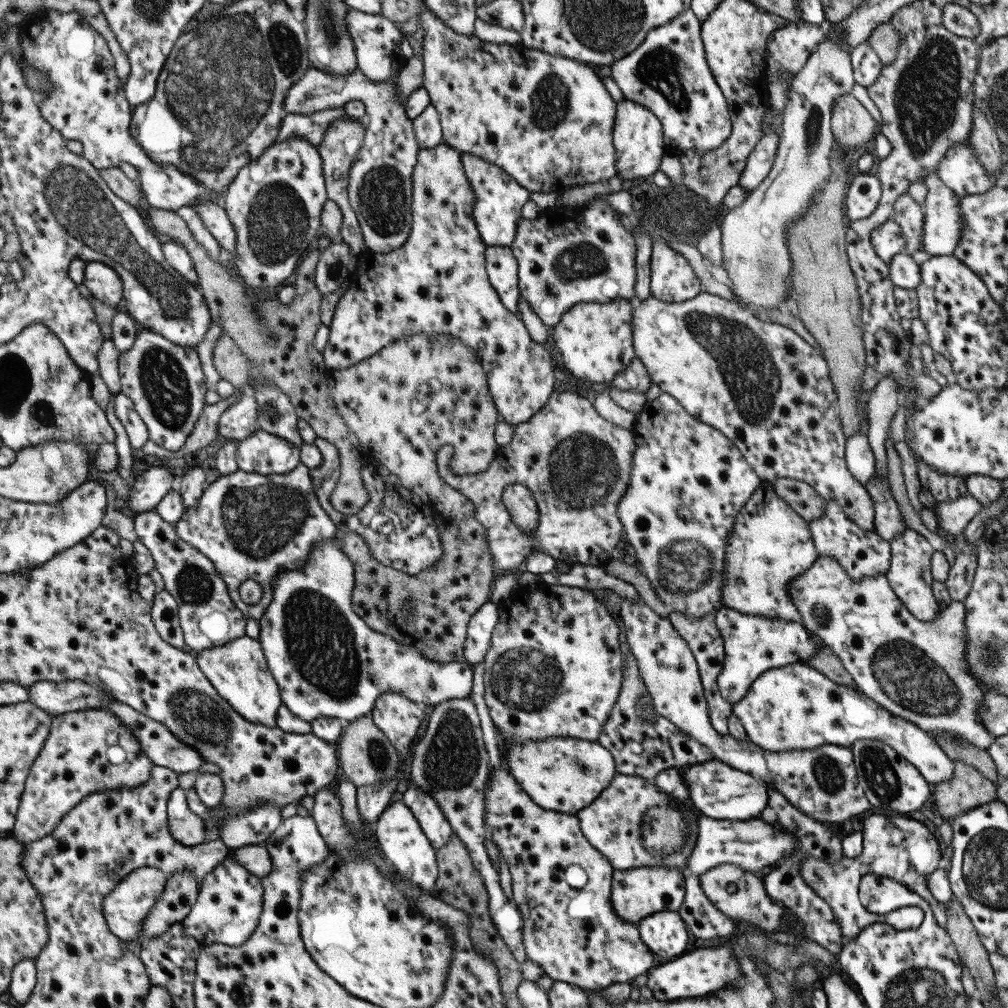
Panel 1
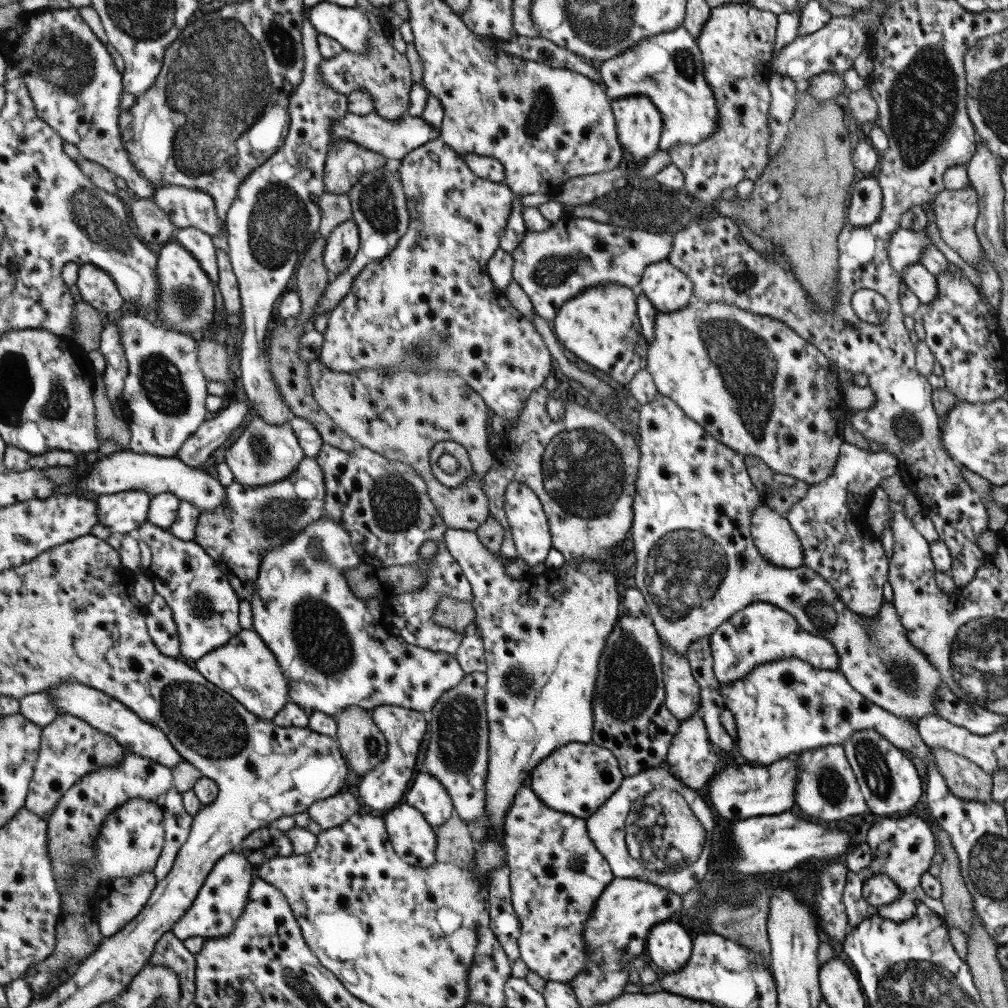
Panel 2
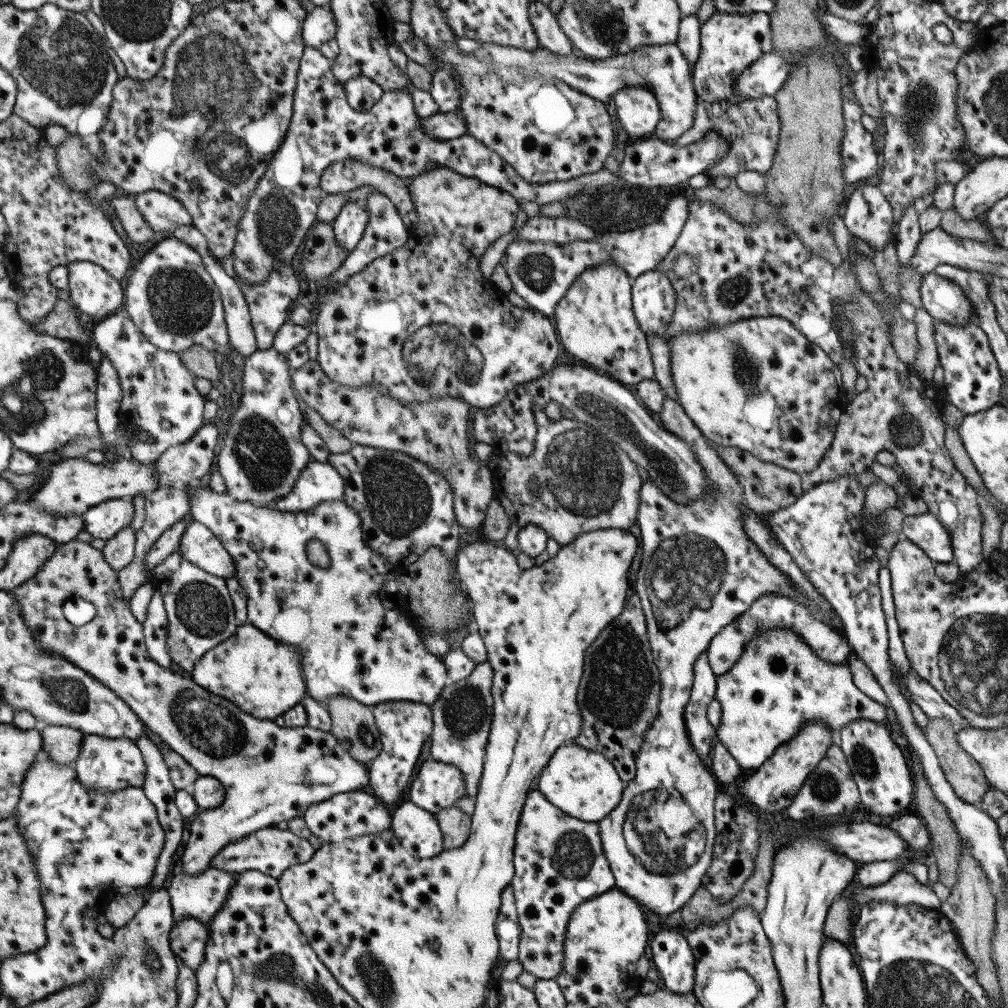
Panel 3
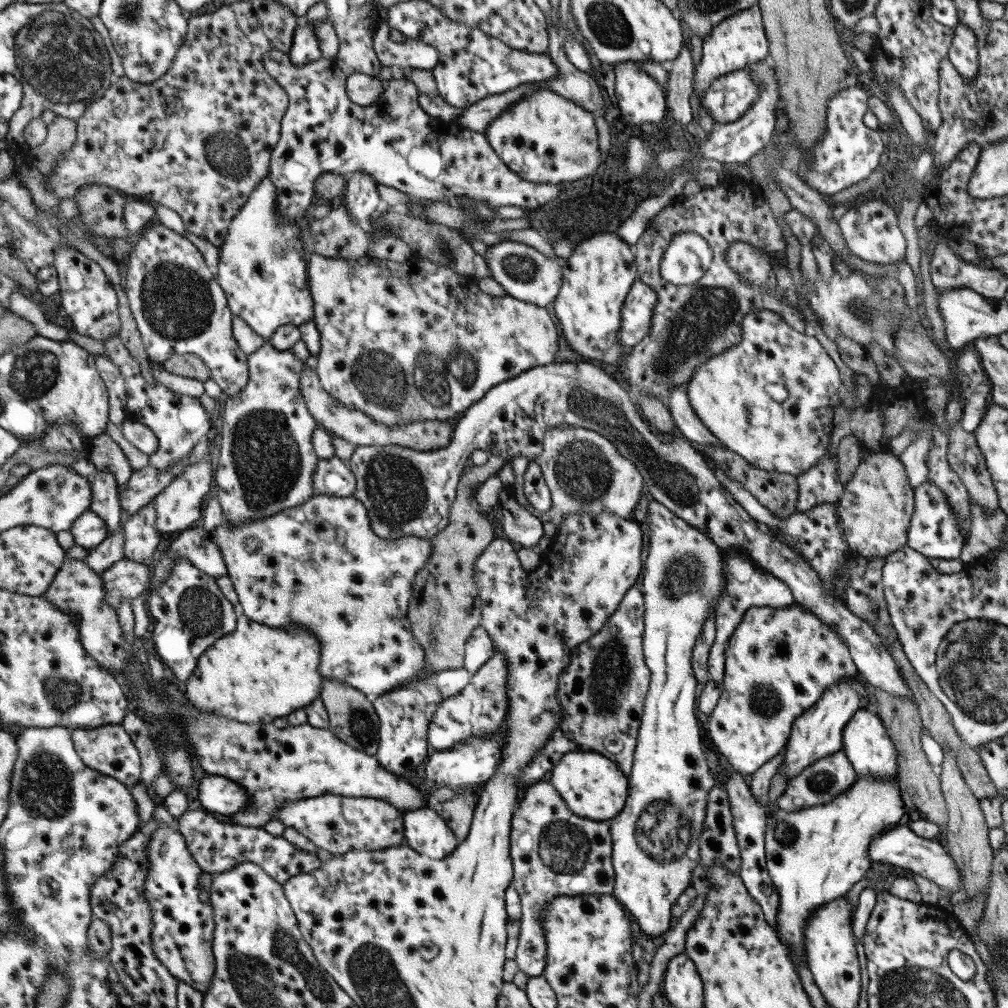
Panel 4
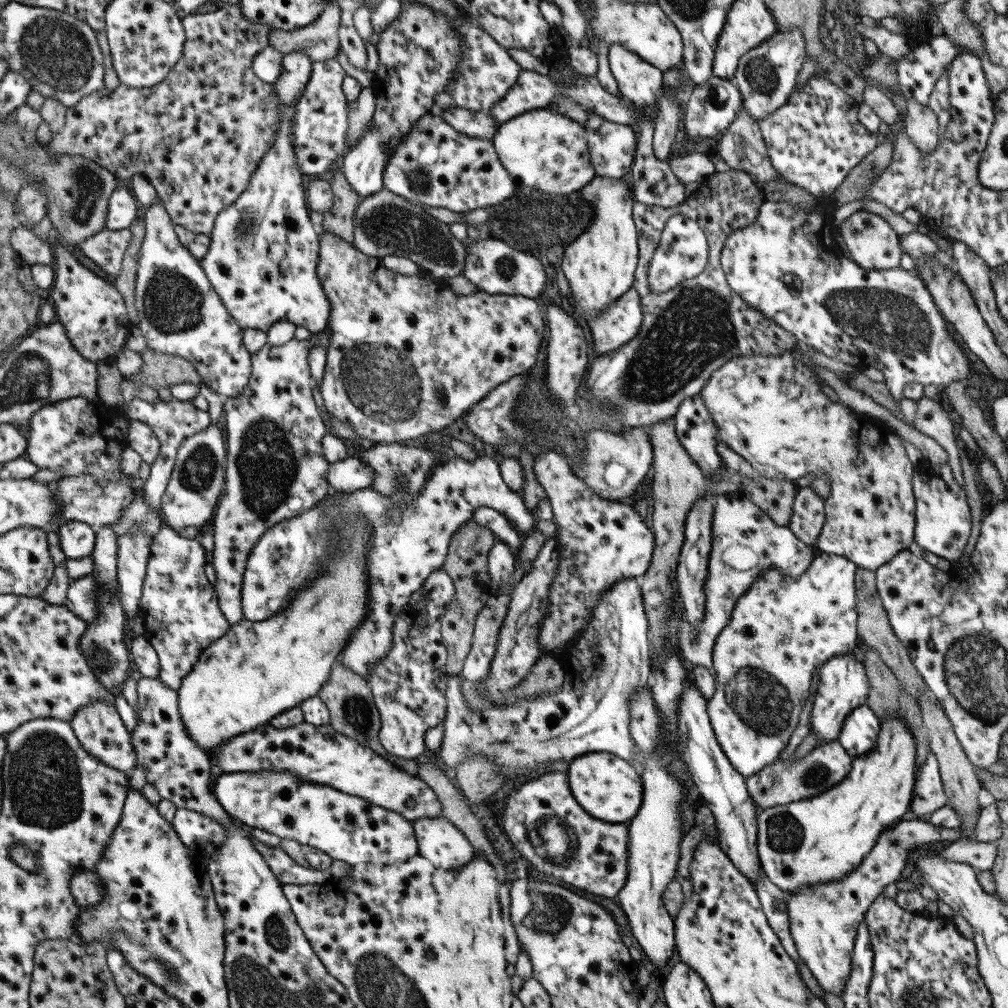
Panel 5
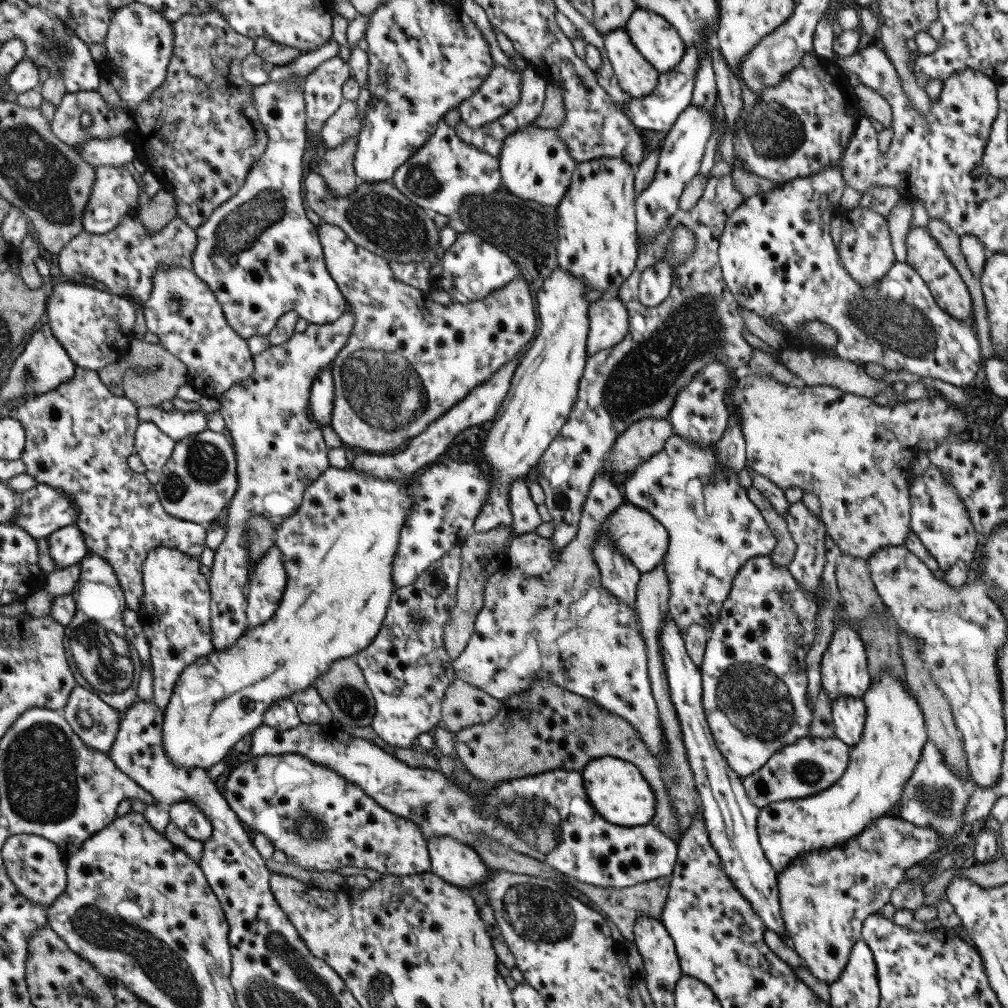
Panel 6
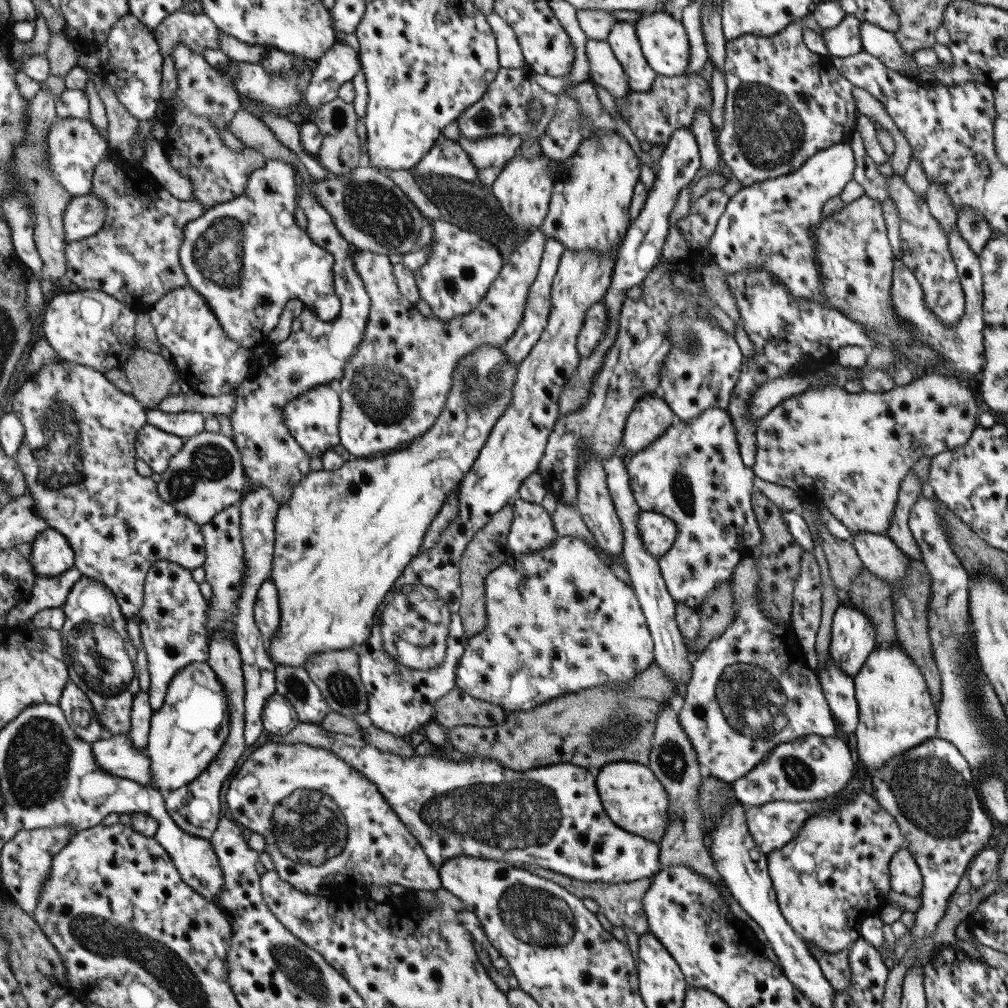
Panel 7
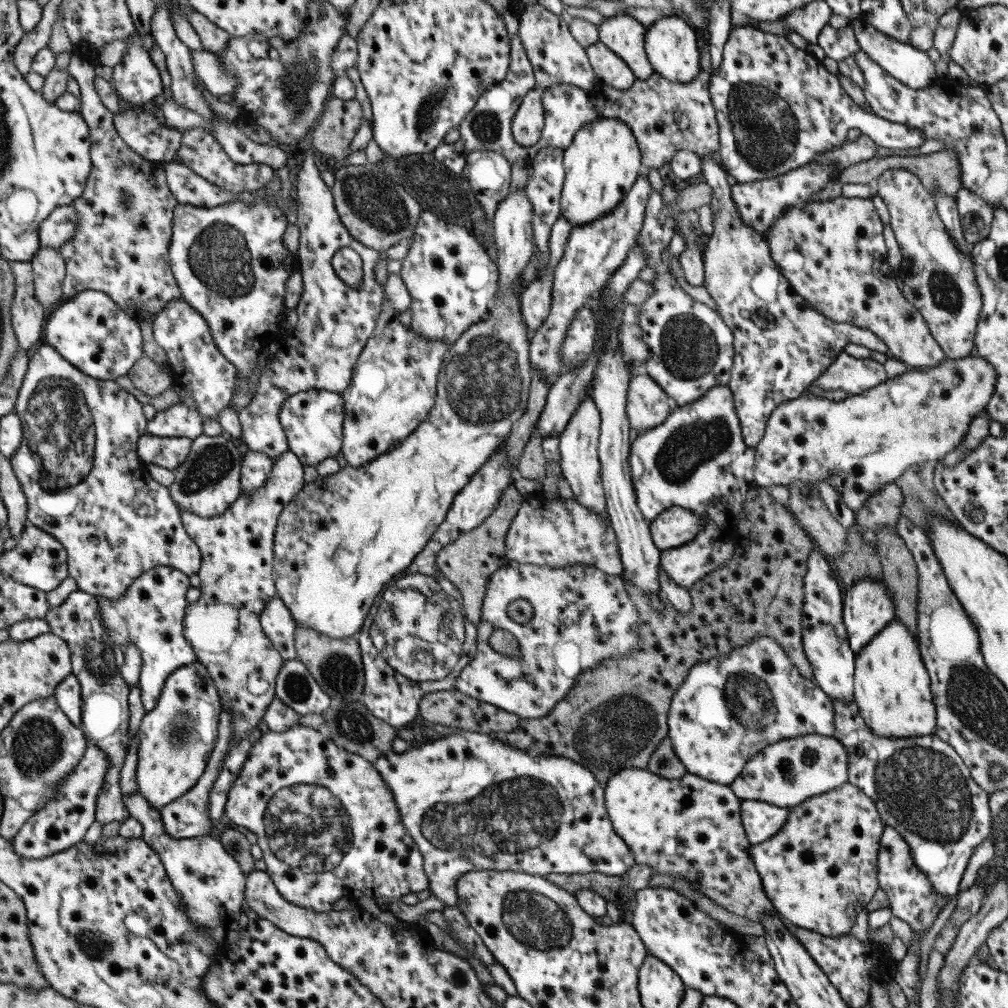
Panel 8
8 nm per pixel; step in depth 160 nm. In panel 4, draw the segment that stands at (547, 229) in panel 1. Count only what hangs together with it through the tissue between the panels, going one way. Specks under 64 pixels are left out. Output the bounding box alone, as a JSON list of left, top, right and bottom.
[484,240,563,308]

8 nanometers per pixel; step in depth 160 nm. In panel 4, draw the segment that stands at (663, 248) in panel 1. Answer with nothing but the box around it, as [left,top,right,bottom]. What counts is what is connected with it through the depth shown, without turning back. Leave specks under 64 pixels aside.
[616,279,655,348]

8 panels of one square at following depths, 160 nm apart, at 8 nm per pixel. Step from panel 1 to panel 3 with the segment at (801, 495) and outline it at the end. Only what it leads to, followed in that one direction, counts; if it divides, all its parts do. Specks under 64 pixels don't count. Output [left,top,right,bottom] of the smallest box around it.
[706,440,801,514]

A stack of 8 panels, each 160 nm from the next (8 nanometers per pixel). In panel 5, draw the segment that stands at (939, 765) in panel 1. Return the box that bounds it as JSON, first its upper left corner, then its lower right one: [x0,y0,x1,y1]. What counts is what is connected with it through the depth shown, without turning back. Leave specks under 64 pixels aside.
[706,553,860,777]

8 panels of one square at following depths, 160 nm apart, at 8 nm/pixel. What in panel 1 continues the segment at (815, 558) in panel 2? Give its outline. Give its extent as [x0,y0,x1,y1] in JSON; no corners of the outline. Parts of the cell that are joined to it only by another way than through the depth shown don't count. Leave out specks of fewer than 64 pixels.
[807,432,890,580]

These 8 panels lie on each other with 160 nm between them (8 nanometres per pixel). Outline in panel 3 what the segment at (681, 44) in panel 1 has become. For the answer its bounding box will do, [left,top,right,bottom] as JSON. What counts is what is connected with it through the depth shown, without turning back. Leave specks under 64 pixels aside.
[474,43,695,142]

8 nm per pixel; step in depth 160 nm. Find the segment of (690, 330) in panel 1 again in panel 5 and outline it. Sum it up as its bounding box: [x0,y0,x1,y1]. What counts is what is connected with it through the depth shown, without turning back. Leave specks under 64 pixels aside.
[699,348,915,571]

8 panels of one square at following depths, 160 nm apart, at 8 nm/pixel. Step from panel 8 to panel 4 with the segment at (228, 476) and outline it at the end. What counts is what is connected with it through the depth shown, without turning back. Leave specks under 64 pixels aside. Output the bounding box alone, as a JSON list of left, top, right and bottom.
[153,452,213,540]

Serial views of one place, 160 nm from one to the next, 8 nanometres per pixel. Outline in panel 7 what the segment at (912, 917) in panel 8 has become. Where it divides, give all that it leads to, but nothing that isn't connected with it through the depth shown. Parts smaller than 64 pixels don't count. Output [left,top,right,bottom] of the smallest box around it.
[889,847,922,896]

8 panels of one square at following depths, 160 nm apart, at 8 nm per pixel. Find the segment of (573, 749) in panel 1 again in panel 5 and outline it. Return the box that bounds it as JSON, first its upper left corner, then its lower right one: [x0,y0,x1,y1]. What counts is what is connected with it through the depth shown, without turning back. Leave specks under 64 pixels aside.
[565,753,643,823]

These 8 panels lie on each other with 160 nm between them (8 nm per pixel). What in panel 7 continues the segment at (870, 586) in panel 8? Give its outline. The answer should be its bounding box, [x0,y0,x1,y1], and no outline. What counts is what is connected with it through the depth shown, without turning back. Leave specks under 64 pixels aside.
[828,600,876,678]

